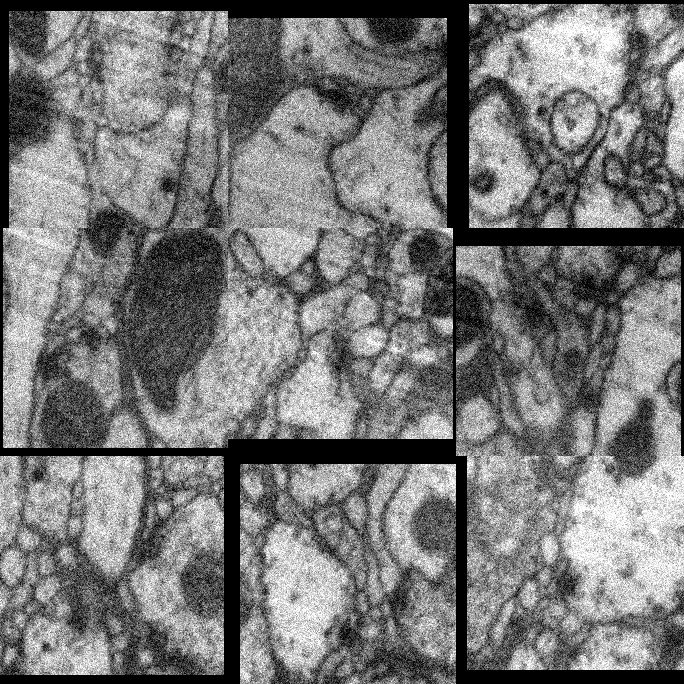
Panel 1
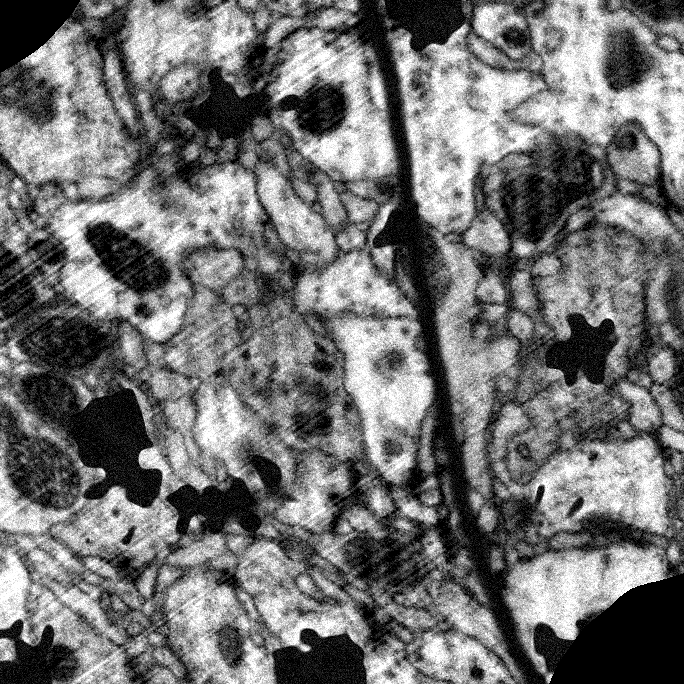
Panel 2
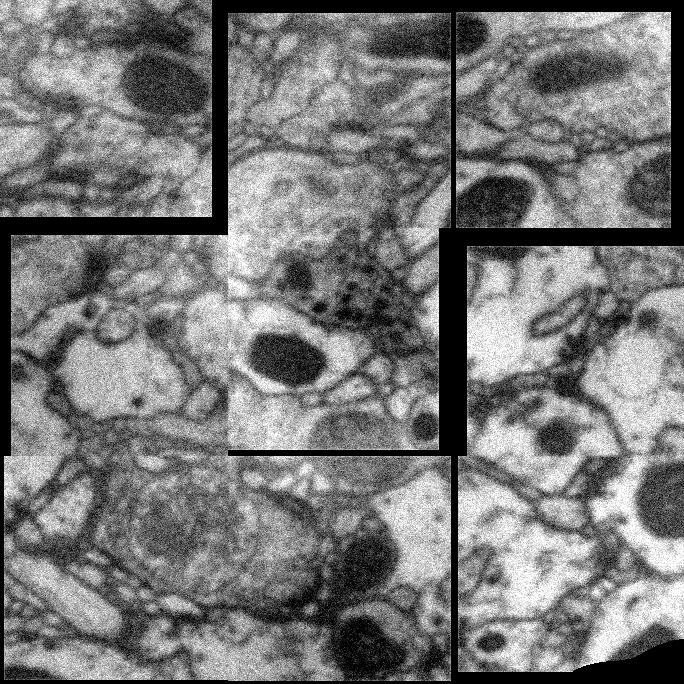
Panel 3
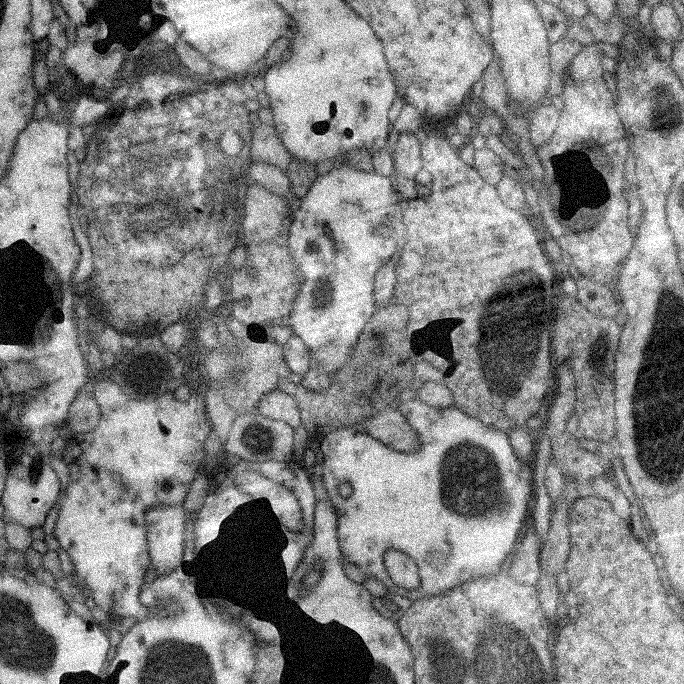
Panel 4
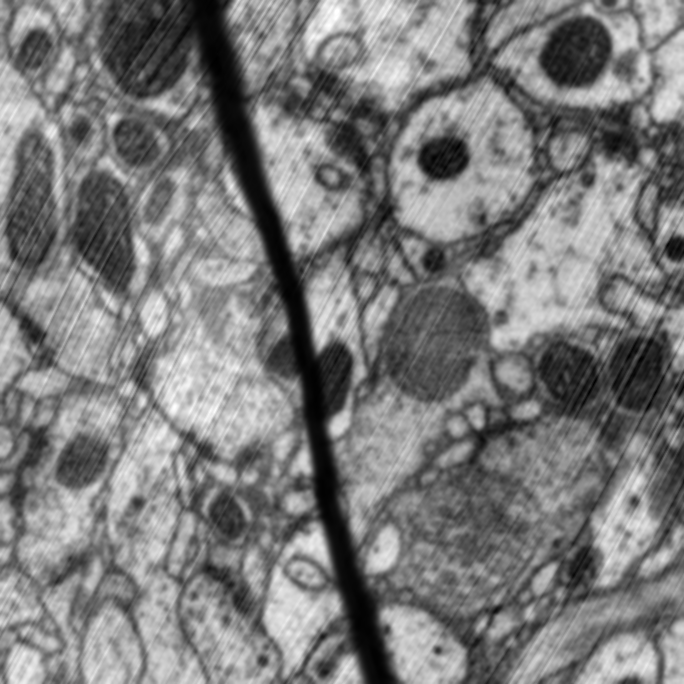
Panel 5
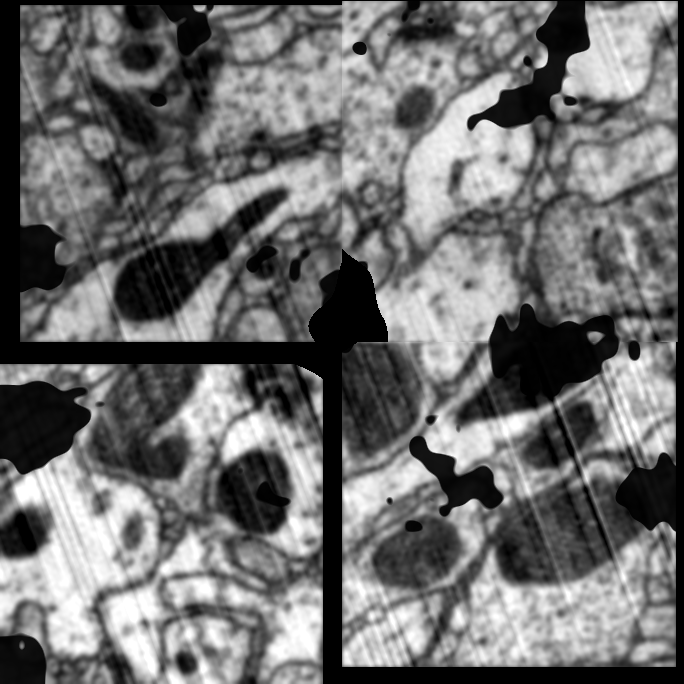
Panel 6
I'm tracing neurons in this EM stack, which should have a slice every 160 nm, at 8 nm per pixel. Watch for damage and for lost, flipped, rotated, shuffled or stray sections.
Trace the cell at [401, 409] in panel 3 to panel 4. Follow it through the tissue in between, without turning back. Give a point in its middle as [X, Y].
[279, 405]

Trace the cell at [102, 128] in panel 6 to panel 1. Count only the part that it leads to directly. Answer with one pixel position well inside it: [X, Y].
[477, 420]

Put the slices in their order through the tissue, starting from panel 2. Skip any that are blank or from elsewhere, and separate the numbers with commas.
2, 5, 3, 4, 6, 1

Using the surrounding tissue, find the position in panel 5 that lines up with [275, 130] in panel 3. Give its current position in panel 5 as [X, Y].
[130, 349]

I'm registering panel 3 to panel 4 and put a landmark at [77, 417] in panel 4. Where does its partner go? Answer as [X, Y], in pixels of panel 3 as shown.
[409, 604]

